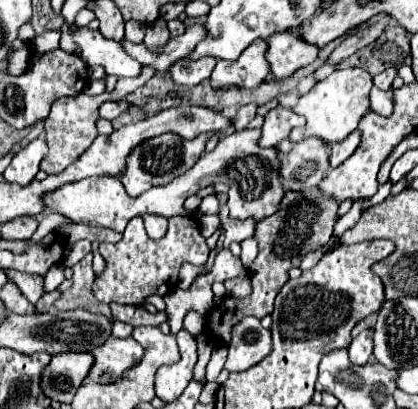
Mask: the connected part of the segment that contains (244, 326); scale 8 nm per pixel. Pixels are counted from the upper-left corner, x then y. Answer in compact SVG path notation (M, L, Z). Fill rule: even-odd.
M243 317L241 323L235 323L231 327L231 341L229 341L229 357L225 363L227 371L245 371L253 365L257 365L261 359L265 359L271 351L271 331L261 327L261 321L257 317Z

